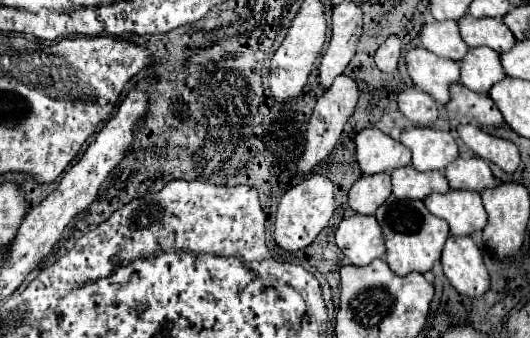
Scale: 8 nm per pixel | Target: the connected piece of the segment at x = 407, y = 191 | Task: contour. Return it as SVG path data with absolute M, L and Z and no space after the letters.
M413 167L397 169L391 173L393 179L393 195L397 199L425 199L431 193L449 193L451 187L445 181L445 175L441 171L433 173L421 173Z

